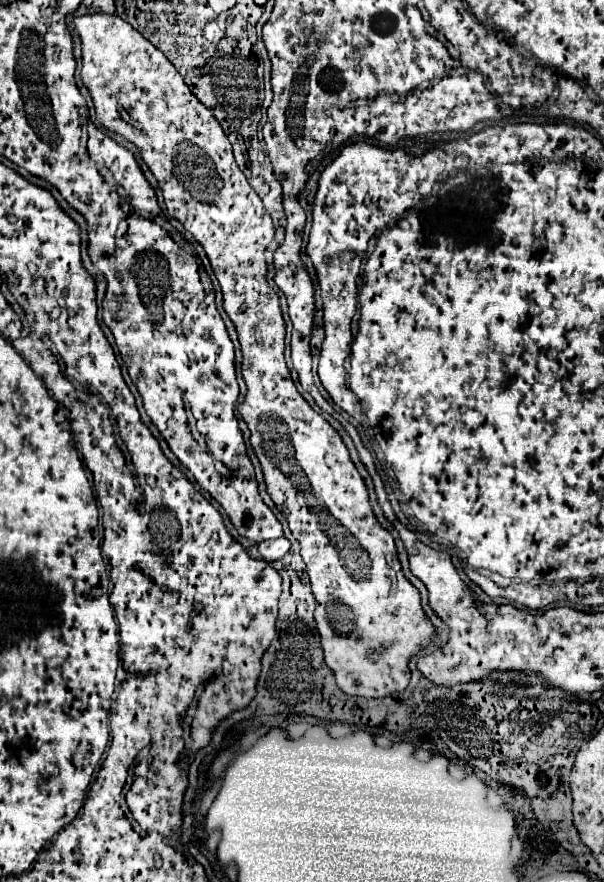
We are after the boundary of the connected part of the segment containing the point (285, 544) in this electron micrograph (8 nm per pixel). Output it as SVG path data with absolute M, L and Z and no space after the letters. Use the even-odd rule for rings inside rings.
M277 538L277 540L265 540L259 544L259 552L267 562L283 558L291 548L291 542L287 538Z

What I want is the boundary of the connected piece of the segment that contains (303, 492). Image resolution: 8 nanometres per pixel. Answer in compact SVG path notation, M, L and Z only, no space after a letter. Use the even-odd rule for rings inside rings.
M97 12L75 16L73 26L83 50L81 80L91 92L97 120L107 130L123 136L139 148L143 162L159 182L167 212L205 248L211 268L221 284L223 308L237 328L243 350L241 372L247 384L247 396L243 406L239 406L239 414L251 430L251 446L261 462L267 492L275 506L287 516L289 528L301 544L311 590L317 600L315 622L321 634L325 662L333 670L337 686L345 694L363 698L385 698L395 692L401 694L409 686L411 656L419 654L433 642L437 628L423 612L419 594L391 594L391 566L387 556L389 552L395 552L395 540L375 518L369 490L351 462L341 436L309 406L291 380L283 358L286 323L281 314L279 296L267 282L265 248L275 236L271 216L263 208L261 198L249 186L245 174L237 168L231 142L221 124L191 94L181 74L161 50L145 40L131 24L125 24L125 20L113 14Z

